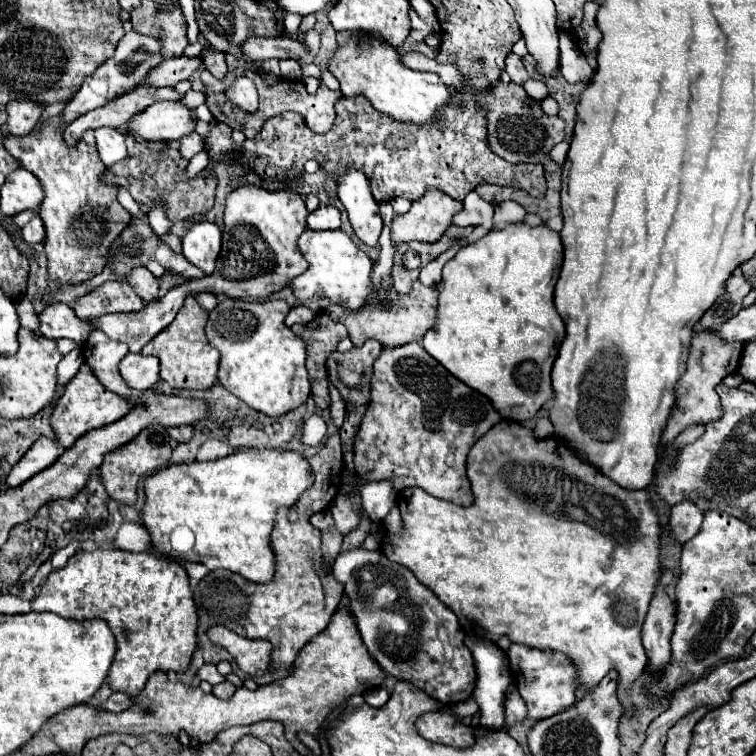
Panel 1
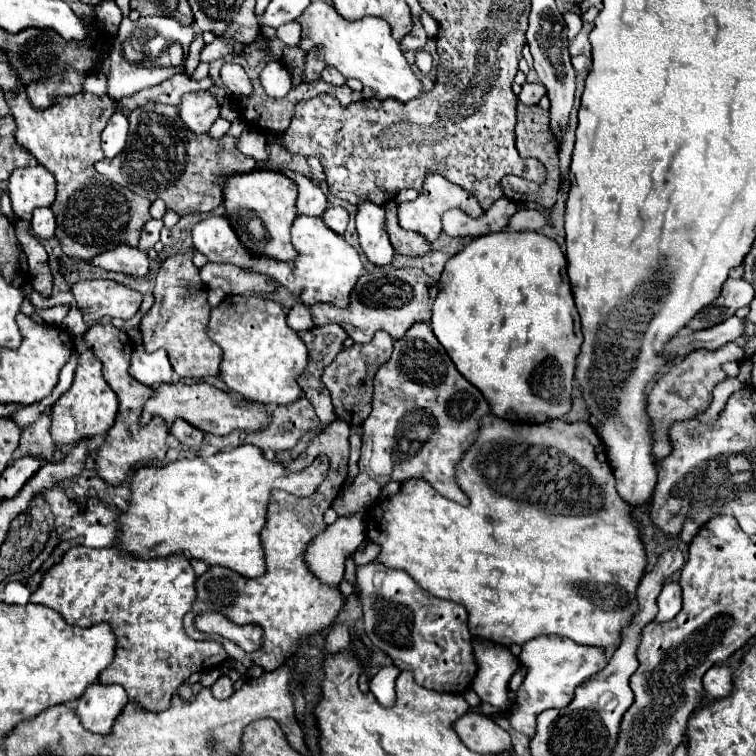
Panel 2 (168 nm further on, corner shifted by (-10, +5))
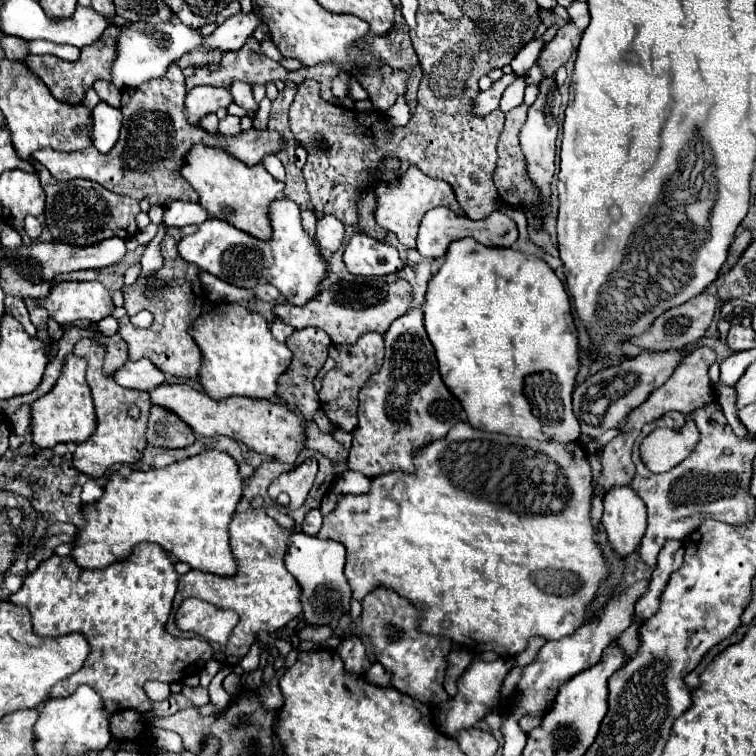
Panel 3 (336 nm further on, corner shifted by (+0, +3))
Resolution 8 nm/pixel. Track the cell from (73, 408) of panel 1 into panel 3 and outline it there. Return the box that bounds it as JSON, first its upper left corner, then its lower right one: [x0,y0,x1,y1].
[32,354,96,448]

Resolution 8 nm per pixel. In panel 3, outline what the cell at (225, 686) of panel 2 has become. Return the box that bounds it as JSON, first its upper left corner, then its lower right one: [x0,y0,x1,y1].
[182,686,210,706]

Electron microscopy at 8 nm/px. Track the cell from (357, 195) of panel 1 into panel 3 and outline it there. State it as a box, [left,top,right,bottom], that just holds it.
[344,230,404,276]

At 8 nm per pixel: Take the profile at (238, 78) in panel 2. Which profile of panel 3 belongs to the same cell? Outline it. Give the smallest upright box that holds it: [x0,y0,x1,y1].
[228,80,258,114]

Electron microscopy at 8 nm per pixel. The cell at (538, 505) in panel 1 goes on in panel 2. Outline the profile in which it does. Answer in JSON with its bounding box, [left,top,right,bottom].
[364,416,646,648]

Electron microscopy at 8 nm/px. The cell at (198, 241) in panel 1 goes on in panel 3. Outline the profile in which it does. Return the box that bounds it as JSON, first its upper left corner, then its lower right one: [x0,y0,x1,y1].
[178,198,330,306]

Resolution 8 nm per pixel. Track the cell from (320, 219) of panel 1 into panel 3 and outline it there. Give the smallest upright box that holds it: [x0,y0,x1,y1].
[316,216,344,252]

